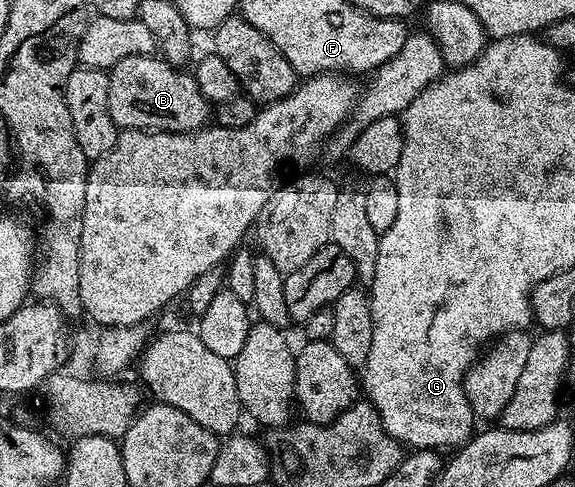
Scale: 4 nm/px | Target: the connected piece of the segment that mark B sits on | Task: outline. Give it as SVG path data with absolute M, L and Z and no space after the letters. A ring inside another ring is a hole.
M132 55L128 59L120 59L120 63L109 70L109 75L108 111L119 130L148 129L156 133L192 133L211 120L211 102L200 95L200 87L193 72L177 65L169 65L161 56Z

